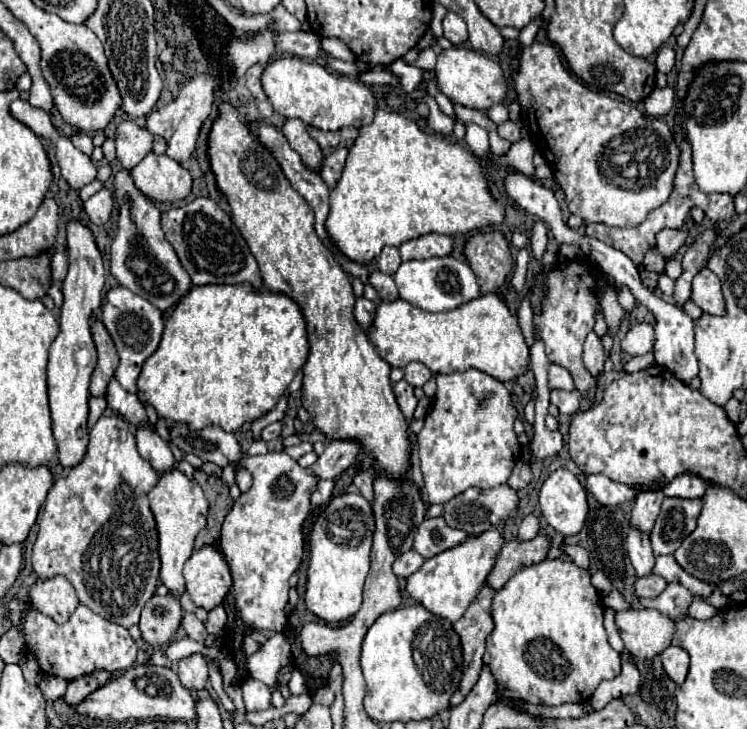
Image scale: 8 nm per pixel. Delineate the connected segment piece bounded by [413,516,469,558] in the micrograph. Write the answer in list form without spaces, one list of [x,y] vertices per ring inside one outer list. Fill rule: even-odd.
[[[431,518],[431,520],[423,520],[423,524],[419,526],[419,532],[415,536],[415,550],[423,556],[423,558],[433,558],[435,554],[457,546],[459,542],[463,542],[469,534],[463,530],[455,530],[449,528],[443,518]]]

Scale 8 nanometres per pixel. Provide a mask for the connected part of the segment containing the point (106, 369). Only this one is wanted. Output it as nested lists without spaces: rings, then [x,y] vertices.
[[[93,320],[91,334],[93,334],[93,342],[97,346],[97,366],[93,370],[89,390],[91,390],[91,396],[103,396],[109,378],[115,374],[115,370],[119,366],[119,356],[117,356],[115,344],[113,344],[107,328],[103,326],[103,322]]]

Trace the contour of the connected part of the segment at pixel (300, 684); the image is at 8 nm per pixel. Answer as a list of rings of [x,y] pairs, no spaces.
[[[293,670],[291,682],[289,682],[289,690],[291,690],[291,694],[295,694],[295,696],[307,694],[307,684],[305,684],[305,678],[301,676],[299,670]]]

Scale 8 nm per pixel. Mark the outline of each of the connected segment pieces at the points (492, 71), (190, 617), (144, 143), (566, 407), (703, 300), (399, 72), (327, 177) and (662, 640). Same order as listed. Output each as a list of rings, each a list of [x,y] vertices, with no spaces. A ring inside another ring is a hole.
[[[449,48],[441,50],[437,54],[437,66],[435,66],[435,76],[437,76],[437,86],[439,90],[455,104],[461,104],[465,108],[473,110],[487,110],[493,104],[501,102],[507,92],[507,82],[503,76],[503,70],[499,68],[497,62],[487,58],[481,52],[469,50],[469,48]]]
[[[185,612],[185,616],[183,616],[183,628],[185,628],[185,634],[187,634],[191,640],[205,642],[207,630],[205,630],[205,626],[195,618],[193,612]]]
[[[125,120],[115,130],[117,158],[123,168],[133,170],[153,148],[153,134],[147,128]]]
[[[551,390],[551,404],[555,404],[561,414],[575,414],[579,408],[579,400],[581,400],[579,390],[573,390],[573,392]]]
[[[703,268],[695,278],[693,278],[693,294],[691,300],[711,316],[723,316],[727,314],[723,306],[723,292],[721,292],[721,282],[715,278],[715,274],[709,268]]]
[[[395,60],[395,62],[389,66],[389,72],[401,78],[403,90],[405,90],[407,94],[411,94],[411,92],[419,90],[419,86],[423,86],[423,70],[413,68],[413,66],[407,66],[403,60]]]
[[[337,148],[337,150],[333,150],[333,152],[323,160],[321,178],[325,180],[325,184],[327,184],[329,188],[335,188],[335,184],[339,182],[341,172],[343,172],[343,166],[345,166],[345,162],[347,162],[347,154],[349,154],[347,148]]]
[[[657,610],[615,612],[615,624],[631,656],[651,658],[671,644],[675,624]]]

